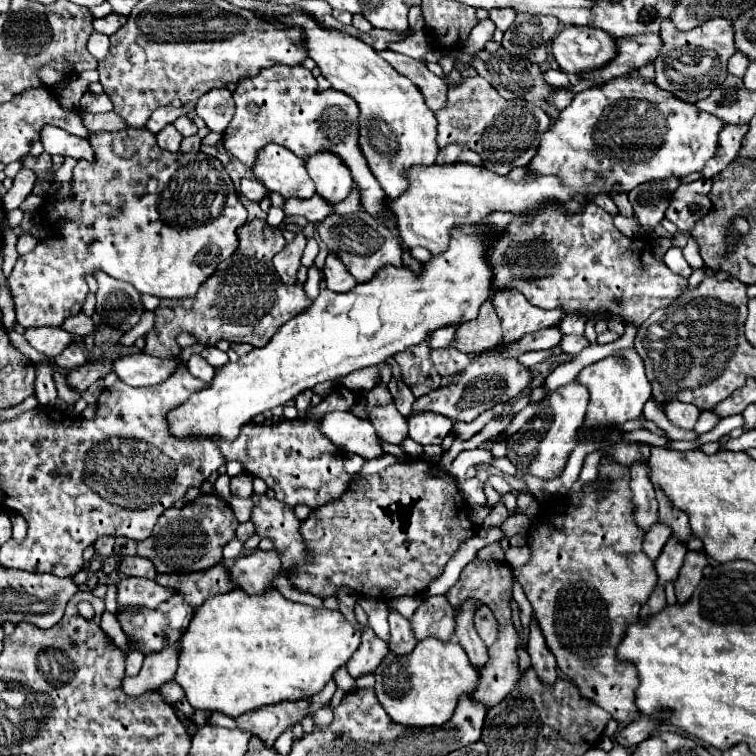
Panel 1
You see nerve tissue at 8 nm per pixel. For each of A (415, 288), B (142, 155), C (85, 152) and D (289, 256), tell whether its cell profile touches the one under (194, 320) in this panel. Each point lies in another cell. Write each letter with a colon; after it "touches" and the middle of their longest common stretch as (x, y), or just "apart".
A: touches (280, 327)
B: touches (212, 273)
C: apart
D: touches (276, 270)

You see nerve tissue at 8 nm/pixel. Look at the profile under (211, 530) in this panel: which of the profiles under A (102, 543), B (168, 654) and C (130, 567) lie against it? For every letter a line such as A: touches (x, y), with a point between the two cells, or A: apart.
A: touches (114, 545)
B: apart
C: touches (144, 558)

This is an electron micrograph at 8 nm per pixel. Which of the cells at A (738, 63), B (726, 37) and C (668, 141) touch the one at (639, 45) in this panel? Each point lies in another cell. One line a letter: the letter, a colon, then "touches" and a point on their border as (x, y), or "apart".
A: apart
B: touches (660, 47)
C: touches (616, 76)

